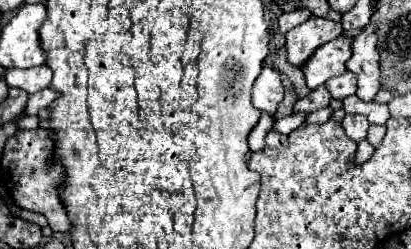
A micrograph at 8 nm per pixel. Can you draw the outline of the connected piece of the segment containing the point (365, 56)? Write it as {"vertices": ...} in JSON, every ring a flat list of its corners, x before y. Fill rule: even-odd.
{"vertices":[[369,22,355,38,353,38,353,56,347,62,347,70,357,74,357,96,365,102,373,100,377,90,381,88,381,70,377,56,377,36,375,24]]}

